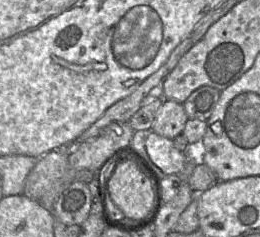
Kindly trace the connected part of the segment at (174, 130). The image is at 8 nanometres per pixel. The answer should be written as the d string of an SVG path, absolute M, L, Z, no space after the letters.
M163 100L151 130L166 138L174 139L183 133L188 120L189 117L182 103Z

